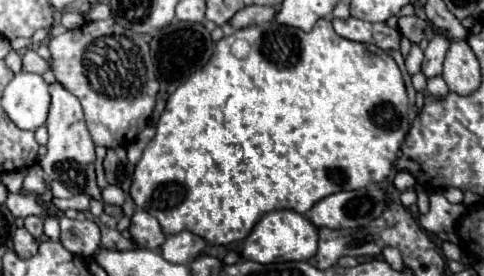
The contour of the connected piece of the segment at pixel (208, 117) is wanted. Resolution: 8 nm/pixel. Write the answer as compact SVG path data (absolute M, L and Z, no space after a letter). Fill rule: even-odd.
M322 18L316 22L316 26L310 32L302 32L298 28L282 26L278 22L268 22L264 26L250 26L244 30L234 32L232 36L222 38L216 42L216 56L212 54L210 62L194 72L174 94L170 94L166 110L162 112L158 126L156 126L156 136L150 140L150 144L144 148L144 154L140 162L136 164L130 196L134 198L138 210L146 210L158 218L162 230L166 234L178 234L182 230L190 230L198 236L202 236L210 244L230 244L236 240L244 240L254 224L268 212L274 210L294 210L298 214L308 214L312 204L318 200L342 192L342 190L360 190L366 188L372 182L384 182L392 170L392 164L398 156L400 144L404 142L404 136L410 128L408 120L408 96L402 80L402 72L394 58L386 54L382 48L374 44L362 44L362 42L352 42L342 36L338 36L332 28L330 18ZM236 40L246 40L250 46L248 56L236 58L232 54L232 42Z

